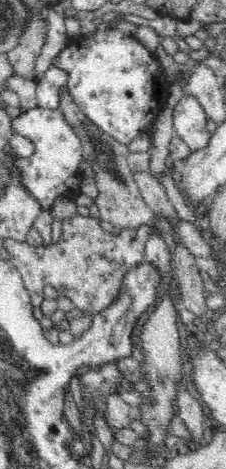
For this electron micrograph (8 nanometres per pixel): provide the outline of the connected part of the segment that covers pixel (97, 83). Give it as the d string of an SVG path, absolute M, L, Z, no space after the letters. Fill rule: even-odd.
M106 27L83 39L78 36L54 57L52 63L66 71L66 89L74 104L92 121L100 131L113 136L119 143L126 146L133 141L135 135L147 133L151 123L156 120L157 113L167 99L168 86L164 85L161 65L155 60L154 52L149 50L134 36L123 35L114 29Z

